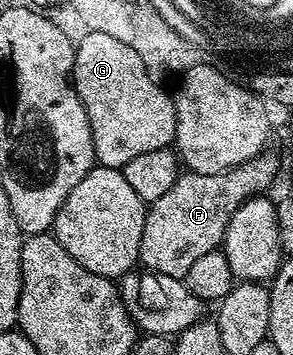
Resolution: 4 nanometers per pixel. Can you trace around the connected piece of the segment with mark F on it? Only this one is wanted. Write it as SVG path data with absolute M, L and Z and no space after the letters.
M266 154L259 155L248 161L247 164L239 164L237 168L229 168L227 172L196 174L187 171L185 174L179 175L172 190L168 190L168 194L163 194L161 198L156 198L156 202L146 209L144 234L140 238L140 250L138 251L141 267L160 275L184 278L188 274L192 262L198 261L201 256L215 251L221 245L222 237L226 234L226 227L235 210L244 201L265 193L266 187L273 180L274 164L266 157Z

